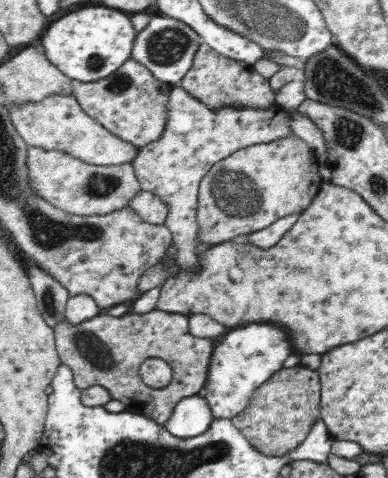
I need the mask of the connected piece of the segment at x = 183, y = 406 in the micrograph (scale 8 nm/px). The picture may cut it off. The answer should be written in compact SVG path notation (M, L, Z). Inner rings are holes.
M188 396L180 400L174 408L172 418L166 422L166 430L174 434L178 440L188 440L192 436L198 436L210 428L214 422L210 404L202 396Z

